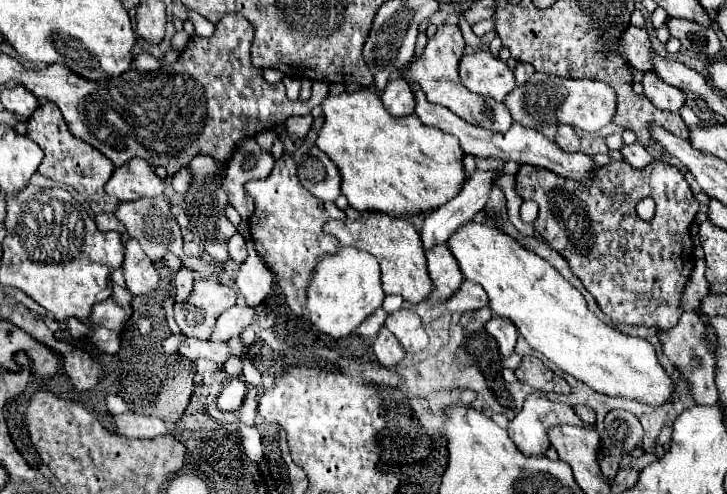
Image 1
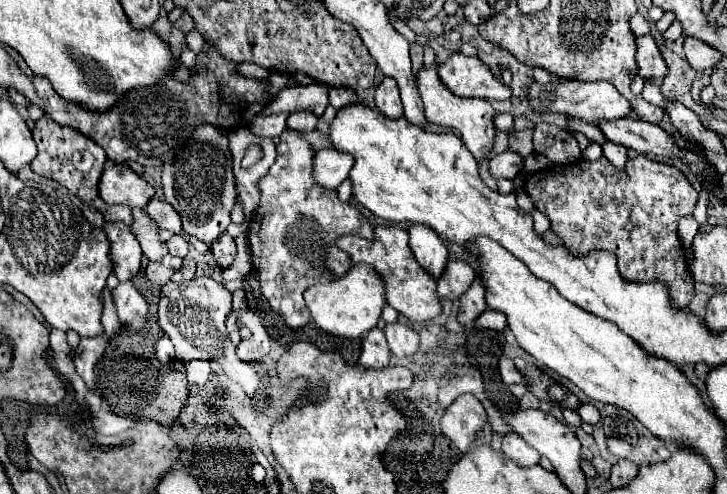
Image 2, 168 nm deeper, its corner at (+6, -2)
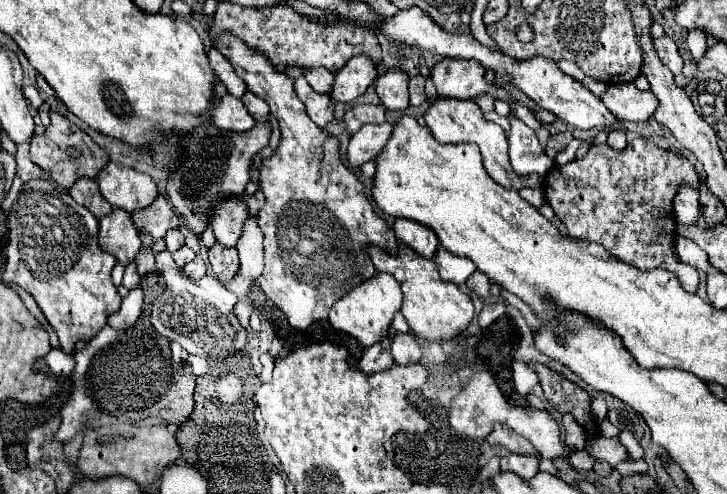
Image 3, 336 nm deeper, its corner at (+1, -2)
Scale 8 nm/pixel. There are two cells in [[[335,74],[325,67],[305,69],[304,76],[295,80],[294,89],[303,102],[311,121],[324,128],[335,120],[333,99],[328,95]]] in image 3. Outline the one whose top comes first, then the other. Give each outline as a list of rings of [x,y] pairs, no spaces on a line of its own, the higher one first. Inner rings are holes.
[[[315,67],[313,69],[305,69],[304,76],[308,79],[308,83],[317,93],[328,94],[332,89],[335,74],[325,69],[325,67]]]
[[[305,76],[295,80],[294,89],[305,106],[307,116],[318,127],[324,128],[335,120],[333,99],[328,94],[315,92]]]

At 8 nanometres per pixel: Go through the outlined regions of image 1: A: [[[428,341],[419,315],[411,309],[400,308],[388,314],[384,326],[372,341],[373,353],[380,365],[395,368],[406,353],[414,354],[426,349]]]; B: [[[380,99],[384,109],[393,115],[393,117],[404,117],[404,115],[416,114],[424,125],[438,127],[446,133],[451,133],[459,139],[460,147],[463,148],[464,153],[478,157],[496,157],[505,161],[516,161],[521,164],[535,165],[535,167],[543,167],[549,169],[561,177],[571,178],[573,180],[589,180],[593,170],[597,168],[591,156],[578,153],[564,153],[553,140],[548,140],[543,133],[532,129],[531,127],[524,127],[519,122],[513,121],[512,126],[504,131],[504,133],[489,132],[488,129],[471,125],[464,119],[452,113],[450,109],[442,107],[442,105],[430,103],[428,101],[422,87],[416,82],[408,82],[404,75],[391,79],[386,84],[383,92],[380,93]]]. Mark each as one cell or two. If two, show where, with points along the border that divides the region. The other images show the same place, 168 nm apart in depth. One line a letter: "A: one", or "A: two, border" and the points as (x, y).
A: two, border (385, 326), (397, 340), (405, 353)
B: two, border (409, 82), (408, 84), (415, 101), (414, 113)

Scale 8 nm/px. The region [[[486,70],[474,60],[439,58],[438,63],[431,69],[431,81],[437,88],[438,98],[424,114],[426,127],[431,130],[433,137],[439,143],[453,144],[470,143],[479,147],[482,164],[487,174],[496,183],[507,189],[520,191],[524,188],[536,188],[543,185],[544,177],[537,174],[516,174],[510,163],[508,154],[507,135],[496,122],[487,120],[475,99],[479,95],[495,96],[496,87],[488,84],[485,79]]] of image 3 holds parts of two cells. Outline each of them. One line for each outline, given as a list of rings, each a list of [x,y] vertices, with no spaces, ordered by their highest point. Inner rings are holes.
[[[439,58],[438,63],[431,69],[431,81],[437,88],[438,98],[475,100],[479,95],[495,96],[496,87],[488,84],[485,79],[486,70],[474,60]]]
[[[435,98],[433,105],[424,114],[426,127],[439,143],[453,144],[470,143],[479,147],[482,164],[487,174],[496,183],[507,189],[520,191],[524,188],[536,188],[543,185],[544,177],[537,174],[516,174],[510,163],[507,135],[496,122],[487,120],[475,100]]]

